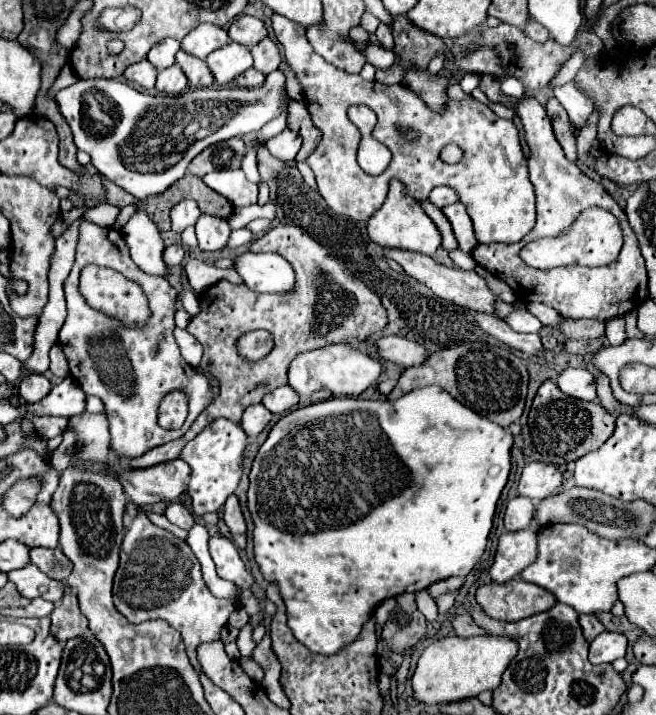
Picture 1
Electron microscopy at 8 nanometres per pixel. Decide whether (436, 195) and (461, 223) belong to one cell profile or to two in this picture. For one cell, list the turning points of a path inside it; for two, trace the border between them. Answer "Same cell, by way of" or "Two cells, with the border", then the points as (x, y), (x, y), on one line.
Two cells, with the border (442, 209), (445, 206), (448, 206), (449, 204), (454, 204), (459, 201)

